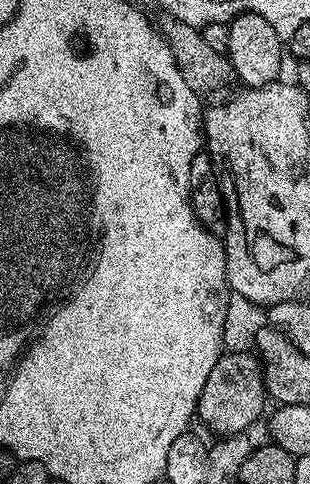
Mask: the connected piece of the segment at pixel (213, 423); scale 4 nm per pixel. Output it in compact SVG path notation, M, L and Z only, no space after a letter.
M242 350L239 354L223 353L222 357L216 360L216 368L204 380L204 388L198 397L198 408L196 411L197 421L202 421L214 436L242 436L247 433L246 429L257 420L262 414L262 409L268 403L266 385L262 379L262 364L257 353Z

